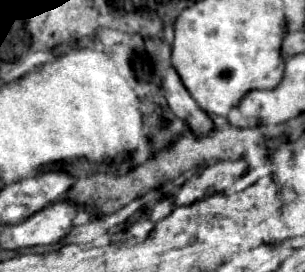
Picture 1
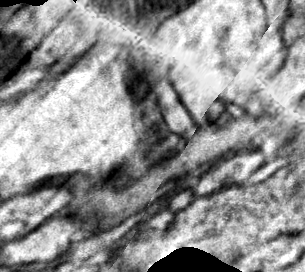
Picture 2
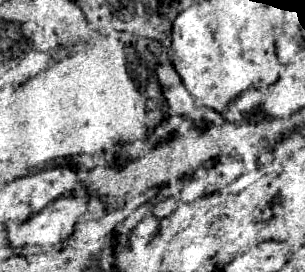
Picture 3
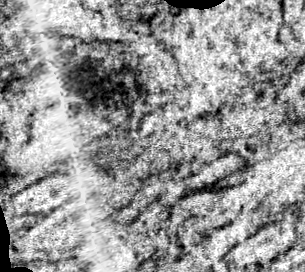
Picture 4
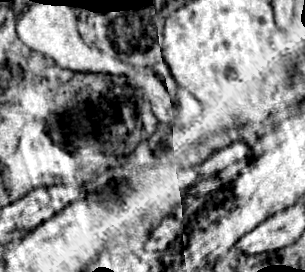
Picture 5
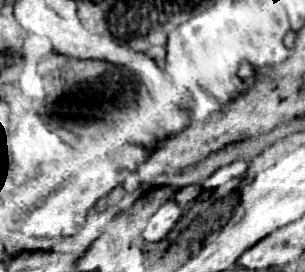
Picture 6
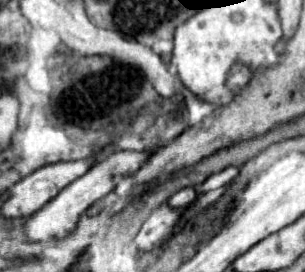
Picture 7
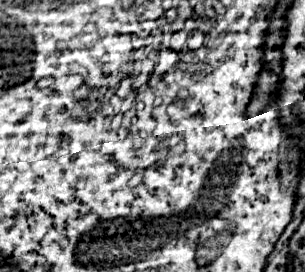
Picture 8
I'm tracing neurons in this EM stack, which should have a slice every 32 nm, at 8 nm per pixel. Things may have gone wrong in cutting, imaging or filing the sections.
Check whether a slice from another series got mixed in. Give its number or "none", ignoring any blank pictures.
8

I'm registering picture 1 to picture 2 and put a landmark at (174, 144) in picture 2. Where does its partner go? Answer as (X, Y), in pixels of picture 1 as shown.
(178, 127)

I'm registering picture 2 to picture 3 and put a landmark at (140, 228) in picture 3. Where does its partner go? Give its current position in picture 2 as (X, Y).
(158, 220)

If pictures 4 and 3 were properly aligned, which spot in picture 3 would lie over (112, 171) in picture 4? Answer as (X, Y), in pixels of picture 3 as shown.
(116, 180)

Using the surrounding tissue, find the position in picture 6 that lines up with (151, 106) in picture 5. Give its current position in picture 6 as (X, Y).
(153, 93)

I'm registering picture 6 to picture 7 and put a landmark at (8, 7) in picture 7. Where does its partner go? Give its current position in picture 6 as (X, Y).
(1, 13)

